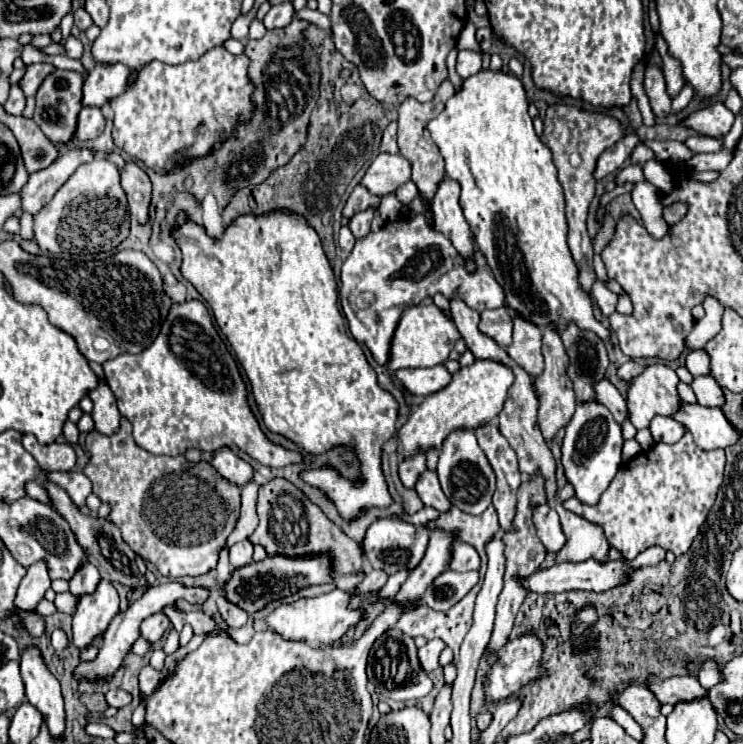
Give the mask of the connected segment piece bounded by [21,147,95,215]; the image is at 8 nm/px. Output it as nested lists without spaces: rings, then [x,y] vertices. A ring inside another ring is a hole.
[[[71,147],[67,153],[59,155],[59,159],[47,169],[31,173],[27,185],[21,189],[21,197],[23,197],[21,211],[37,215],[53,199],[57,189],[73,175],[73,171],[79,165],[89,163],[93,157],[95,155],[89,149]]]

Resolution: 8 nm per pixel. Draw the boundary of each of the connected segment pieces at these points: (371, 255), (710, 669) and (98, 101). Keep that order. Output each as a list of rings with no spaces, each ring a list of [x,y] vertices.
[[[423,215],[417,217],[403,217],[399,221],[393,223],[385,223],[377,233],[369,233],[363,239],[357,239],[351,255],[345,259],[343,269],[341,269],[341,307],[343,313],[347,317],[349,329],[353,333],[353,337],[359,343],[365,343],[373,355],[373,359],[379,365],[387,365],[389,363],[389,341],[393,341],[393,329],[397,329],[397,321],[401,319],[401,313],[411,307],[417,305],[419,301],[423,301],[429,295],[435,293],[443,293],[447,299],[459,295],[471,309],[483,311],[483,309],[495,309],[505,305],[505,295],[501,285],[495,281],[493,273],[487,267],[487,261],[483,257],[481,251],[475,251],[475,263],[477,263],[477,271],[471,275],[465,271],[465,261],[463,257],[455,251],[455,247],[451,245],[451,241],[441,235],[437,229],[431,229],[425,221]]]
[[[705,661],[703,663],[703,669],[701,669],[701,675],[699,675],[699,683],[705,687],[705,689],[711,689],[715,685],[721,683],[721,675],[717,673],[717,667],[713,661]]]
[[[97,63],[83,85],[83,105],[103,107],[109,99],[121,95],[129,83],[131,69],[121,63],[101,65]]]

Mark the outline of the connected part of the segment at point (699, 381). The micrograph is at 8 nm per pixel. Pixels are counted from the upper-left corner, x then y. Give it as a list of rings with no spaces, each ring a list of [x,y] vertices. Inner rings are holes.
[[[709,375],[707,377],[695,377],[691,387],[693,387],[695,395],[697,395],[699,405],[703,405],[703,407],[721,407],[725,403],[723,389]]]

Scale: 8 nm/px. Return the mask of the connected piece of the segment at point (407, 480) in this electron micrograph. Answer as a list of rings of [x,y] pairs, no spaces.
[[[415,453],[413,457],[399,461],[399,477],[407,487],[415,487],[417,477],[423,471],[425,471],[425,453]]]

